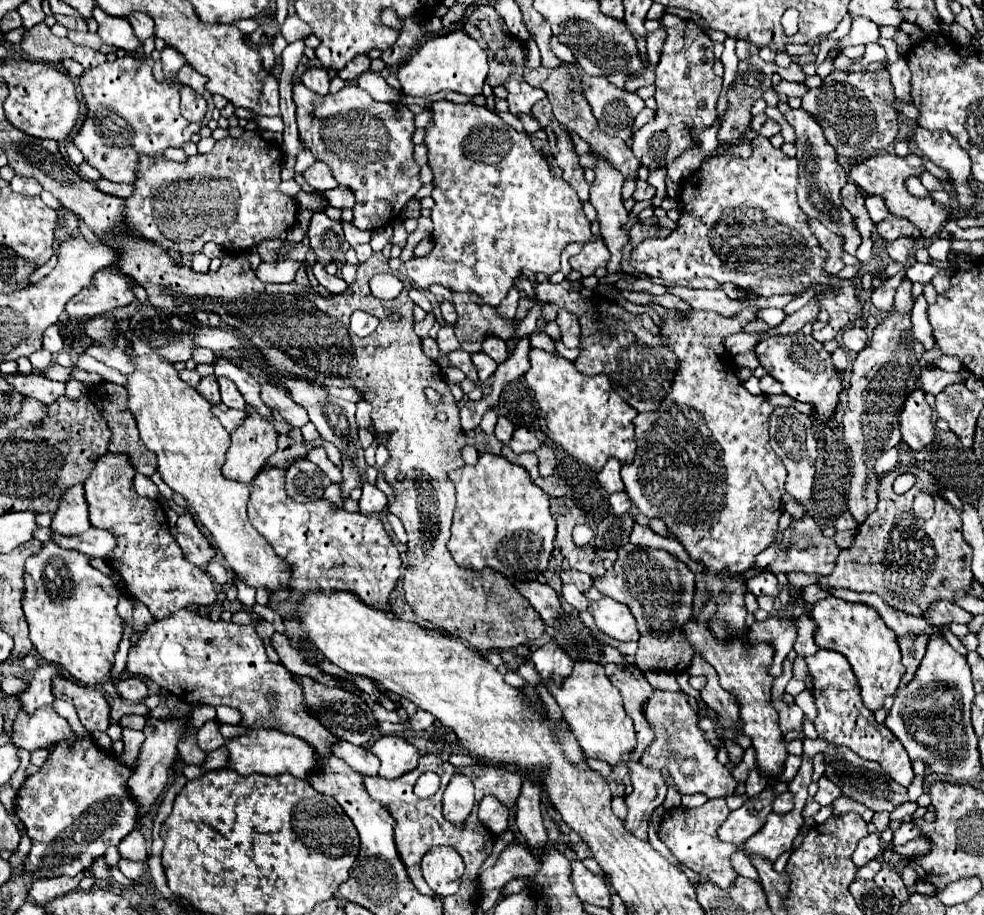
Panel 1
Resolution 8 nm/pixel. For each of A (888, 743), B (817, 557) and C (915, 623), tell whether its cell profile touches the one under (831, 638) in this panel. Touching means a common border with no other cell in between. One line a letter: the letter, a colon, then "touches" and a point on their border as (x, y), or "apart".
A: touches (852, 672)
B: apart
C: touches (870, 606)

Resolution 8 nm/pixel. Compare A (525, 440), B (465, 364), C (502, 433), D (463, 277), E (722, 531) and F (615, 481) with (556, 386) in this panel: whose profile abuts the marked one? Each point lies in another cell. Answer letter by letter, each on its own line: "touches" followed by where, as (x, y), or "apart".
A: touches (525, 427)
B: apart
C: touches (508, 420)
D: apart
E: touches (634, 440)
F: touches (607, 461)

